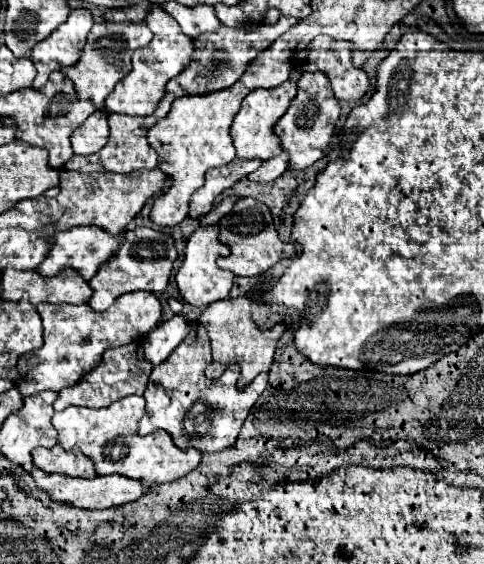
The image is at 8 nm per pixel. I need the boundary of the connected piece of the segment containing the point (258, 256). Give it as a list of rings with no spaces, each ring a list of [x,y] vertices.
[[[239,199],[235,201],[231,213],[221,217],[219,221],[219,239],[231,249],[229,257],[223,257],[217,261],[221,269],[227,269],[241,277],[255,277],[267,269],[271,269],[277,261],[295,257],[295,247],[289,243],[283,243],[273,227],[273,219],[269,213],[269,207],[265,203],[259,203],[257,199]]]

